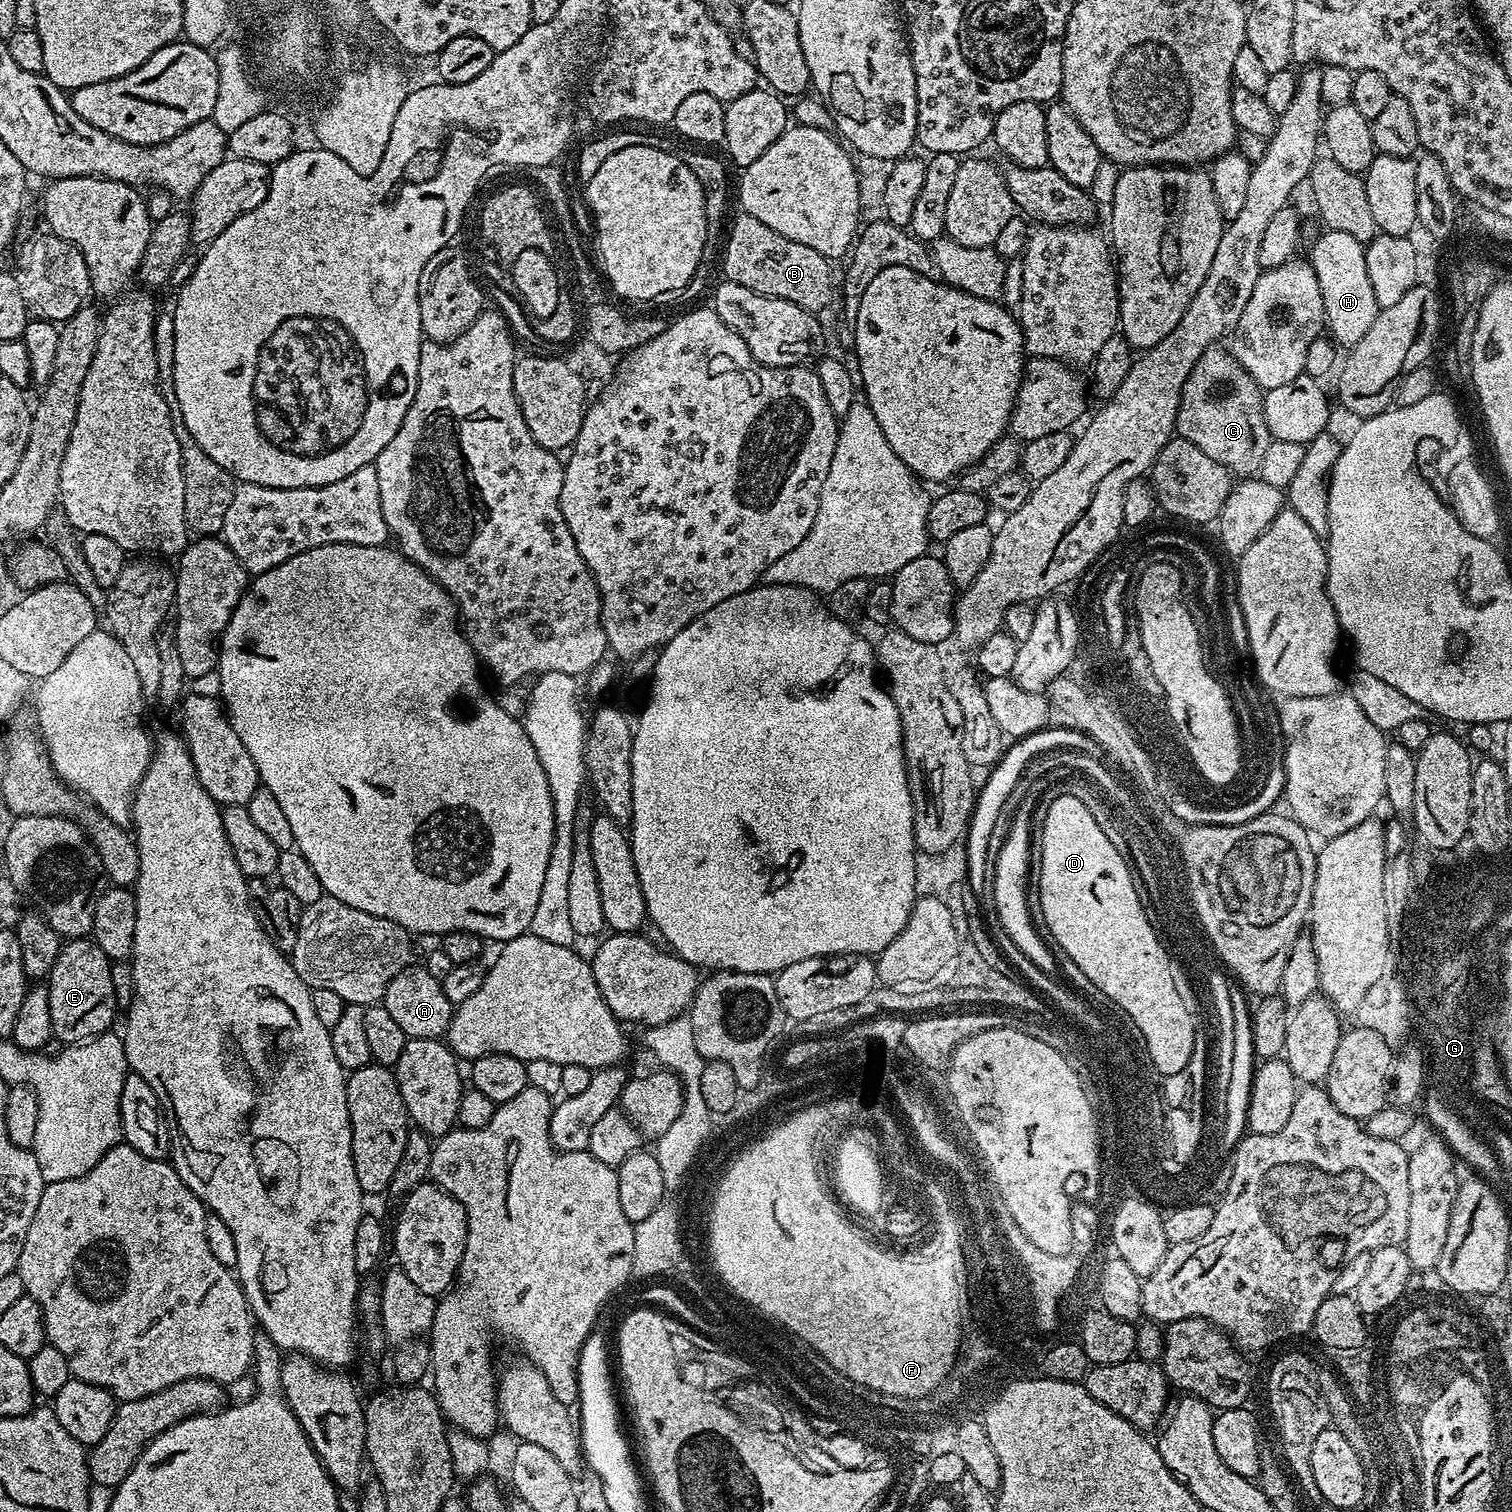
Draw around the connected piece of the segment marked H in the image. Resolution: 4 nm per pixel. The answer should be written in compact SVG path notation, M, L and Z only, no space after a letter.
M1342 230L1321 233L1312 244L1310 263L1314 274L1318 274L1318 290L1322 290L1326 328L1329 333L1332 331L1331 339L1337 345L1351 346L1362 342L1366 330L1374 326L1374 318L1381 310L1370 286L1370 273L1366 270L1366 245L1351 234L1342 234Z

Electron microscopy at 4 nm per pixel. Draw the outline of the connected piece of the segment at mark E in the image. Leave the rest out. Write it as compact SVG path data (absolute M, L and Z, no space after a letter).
M72 938L62 943L57 961L49 970L46 977L46 987L50 994L50 1022L52 1034L61 1041L64 1046L82 1044L100 1036L113 1027L112 1019L118 1013L115 1000L114 985L110 980L110 972L113 961L90 938Z

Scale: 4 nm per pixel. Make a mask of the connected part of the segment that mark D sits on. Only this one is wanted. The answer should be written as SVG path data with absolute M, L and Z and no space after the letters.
M1071 794L1050 803L1042 819L1042 827L1038 832L1038 883L1046 926L1050 934L1058 938L1062 950L1066 950L1067 959L1082 966L1082 974L1094 982L1101 997L1109 996L1120 1007L1121 1013L1133 1016L1134 1024L1146 1036L1146 1046L1154 1066L1163 1077L1181 1071L1190 1062L1191 1044L1186 1039L1190 1035L1190 1021L1185 1007L1180 1005L1176 976L1170 974L1169 960L1164 953L1158 952L1158 946L1154 946L1151 939L1154 924L1149 919L1149 909L1144 909L1146 904L1129 861L1106 838L1093 814L1090 814L1087 803Z

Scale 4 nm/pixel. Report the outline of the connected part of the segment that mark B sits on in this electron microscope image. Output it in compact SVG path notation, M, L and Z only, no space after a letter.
M737 216L736 221L731 221L728 245L724 248L723 275L738 282L738 286L746 286L746 290L794 302L808 312L825 311L832 300L833 265L828 257L818 254L818 250L810 250L810 246L802 246L802 242L778 234L778 230L770 230L770 226L758 222L758 218Z

